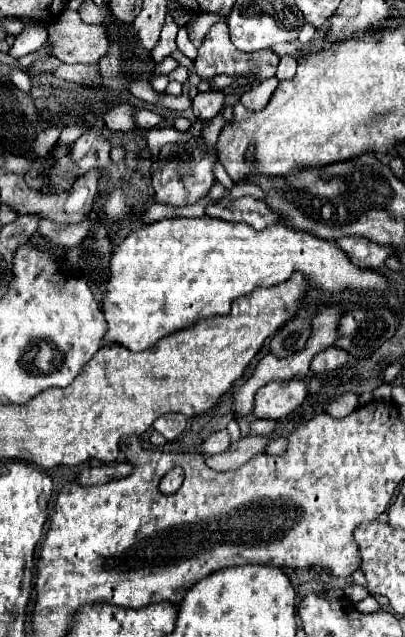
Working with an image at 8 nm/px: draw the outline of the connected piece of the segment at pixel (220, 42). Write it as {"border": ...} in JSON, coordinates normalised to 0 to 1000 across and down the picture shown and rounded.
{"border":[[[541,33],[516,46],[511,58],[501,61],[501,71],[491,74],[491,86],[477,96],[477,105],[496,127],[516,127],[531,118],[565,118],[575,124],[590,124],[595,118],[615,118],[615,115],[630,115],[630,127],[649,127],[649,124],[679,118],[684,99],[689,99],[689,86],[674,83],[669,77],[649,77],[649,80],[630,80],[630,83],[600,83],[600,80],[580,77],[580,71],[565,64],[560,36]]]}

